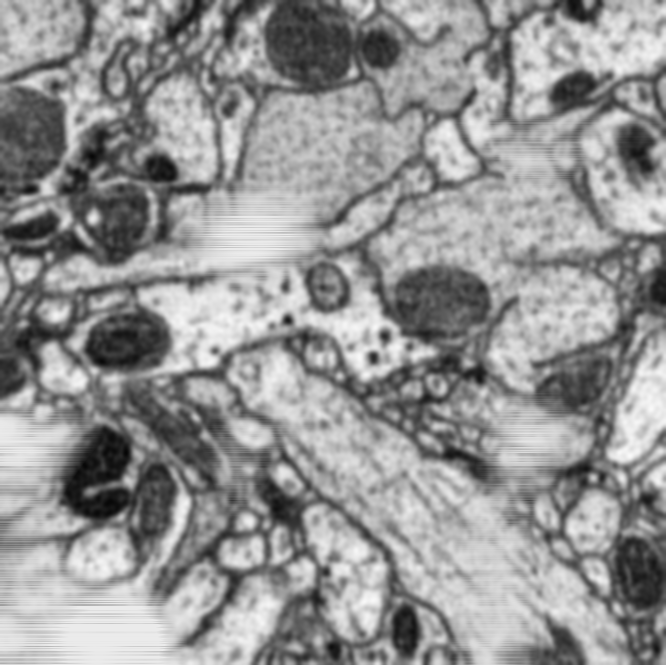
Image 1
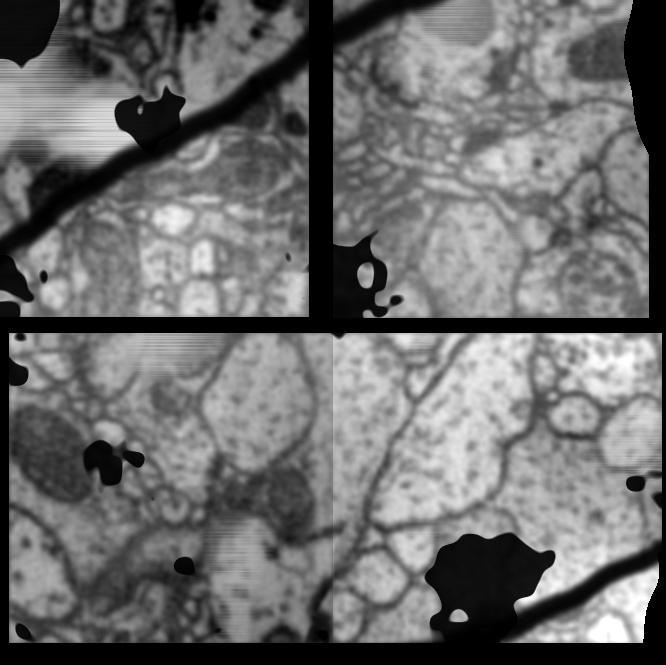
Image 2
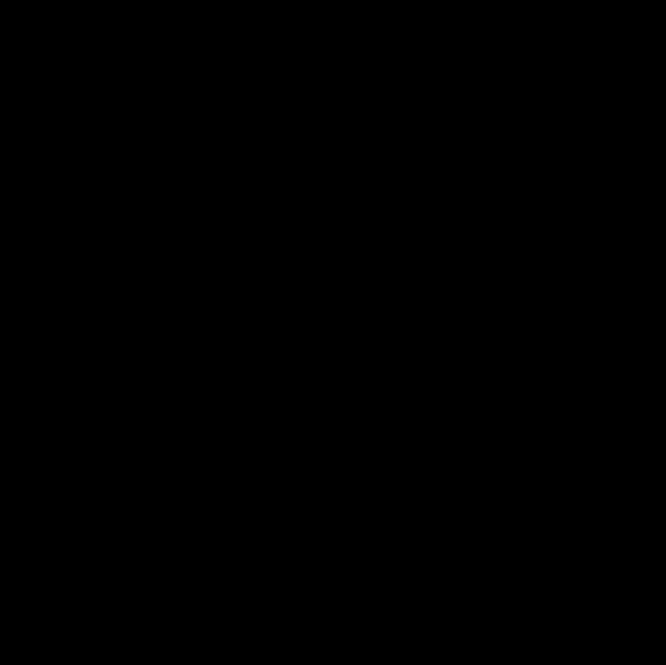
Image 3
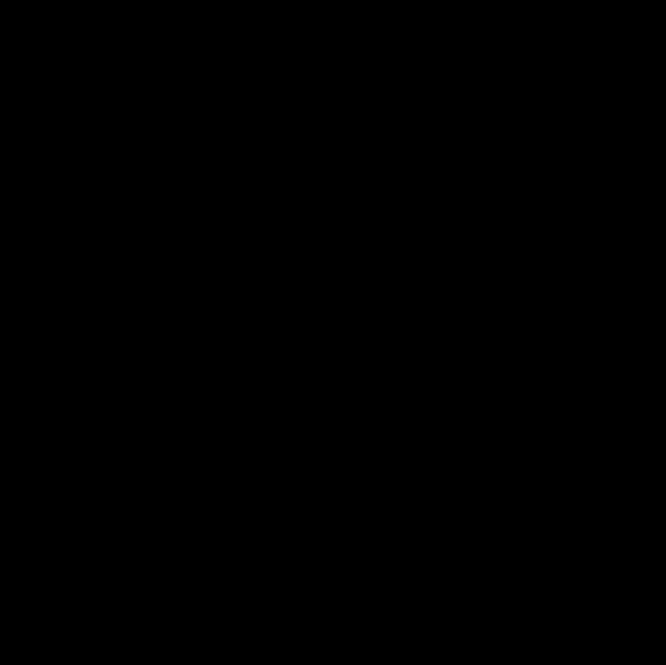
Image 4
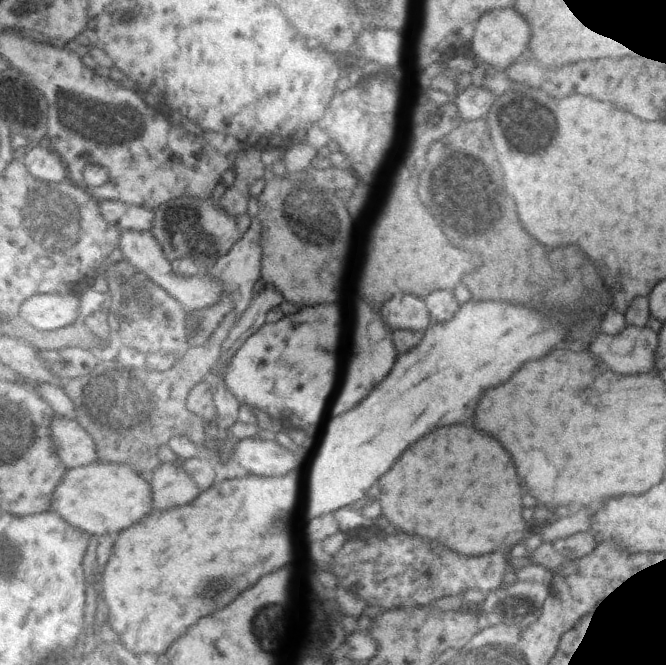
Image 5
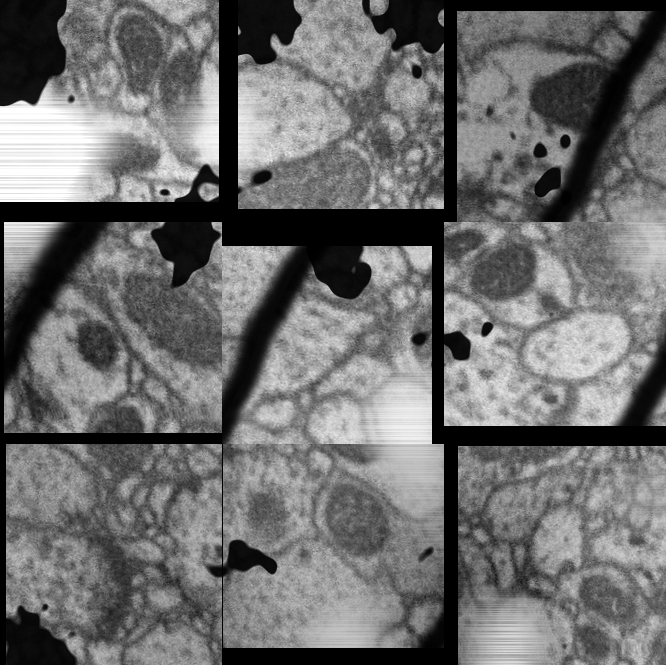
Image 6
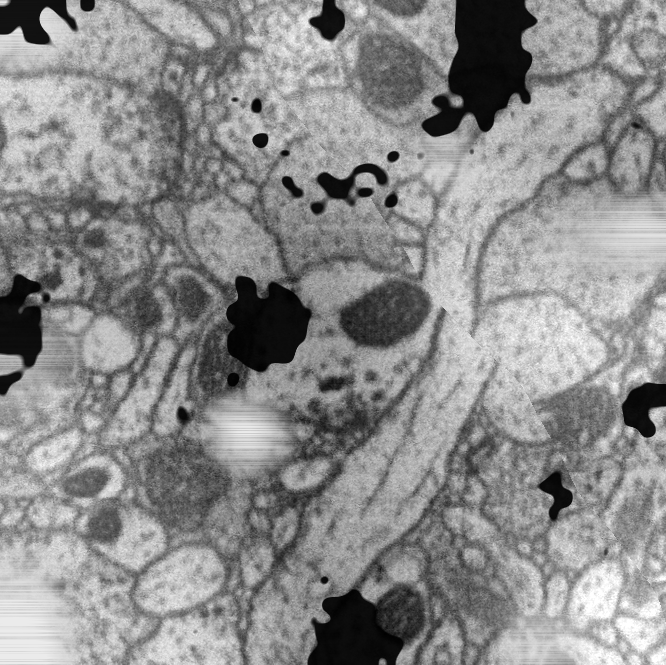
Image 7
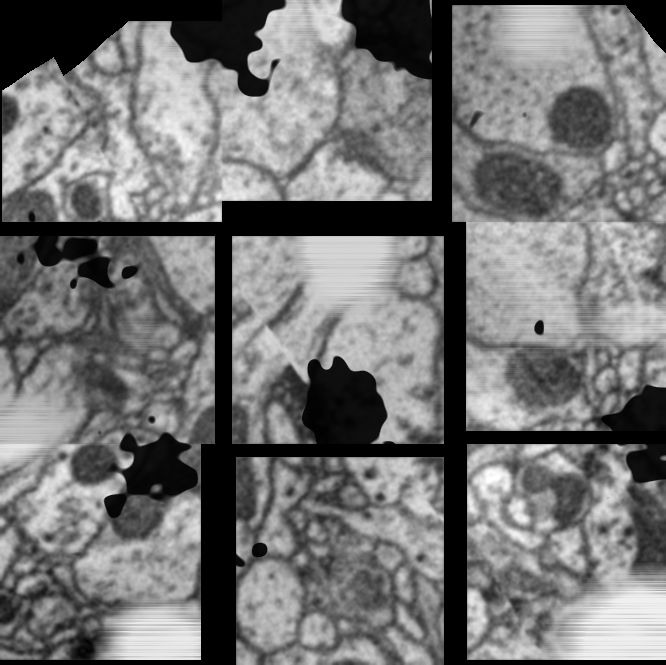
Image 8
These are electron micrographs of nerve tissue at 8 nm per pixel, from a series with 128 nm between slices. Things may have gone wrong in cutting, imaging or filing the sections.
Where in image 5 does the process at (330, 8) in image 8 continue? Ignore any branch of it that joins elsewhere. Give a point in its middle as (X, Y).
(634, 351)

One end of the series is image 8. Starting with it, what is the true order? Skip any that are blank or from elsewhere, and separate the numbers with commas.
8, 5, 7, 6, 2, 1

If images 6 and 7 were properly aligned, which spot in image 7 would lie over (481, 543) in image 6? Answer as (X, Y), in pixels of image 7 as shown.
(536, 573)

